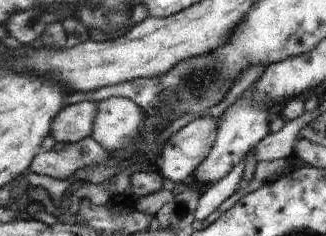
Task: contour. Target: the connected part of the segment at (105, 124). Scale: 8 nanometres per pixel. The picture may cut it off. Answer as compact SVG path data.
M113 95L108 99L97 102L97 106L99 111L97 111L91 135L95 142L100 144L109 153L127 148L131 143L136 142L140 132L144 131L145 114L131 99Z

